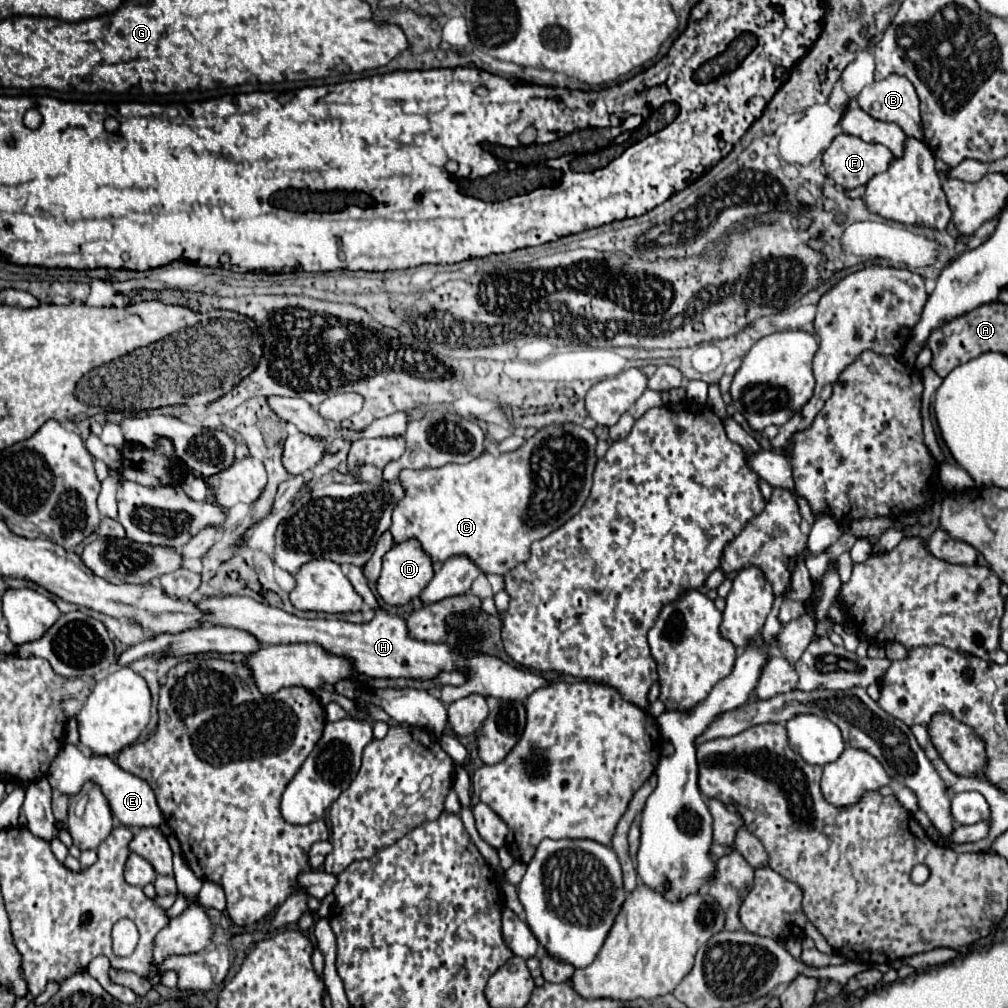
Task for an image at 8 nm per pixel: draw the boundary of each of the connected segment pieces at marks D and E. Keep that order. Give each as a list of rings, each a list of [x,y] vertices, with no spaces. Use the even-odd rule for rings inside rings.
[[[406,539],[402,543],[394,543],[392,549],[382,557],[382,577],[378,579],[378,593],[390,605],[408,605],[414,597],[422,593],[422,589],[434,577],[434,563],[424,553],[418,539]]]
[[[76,745],[62,747],[62,751],[56,755],[54,763],[50,765],[46,779],[52,785],[52,789],[58,789],[60,793],[64,793],[68,797],[78,795],[86,781],[100,785],[100,789],[112,809],[112,815],[118,817],[126,827],[160,827],[164,823],[162,811],[158,813],[158,803],[156,803],[154,791],[150,789],[150,785],[144,779],[138,779],[136,775],[122,771],[108,757],[86,757]]]

